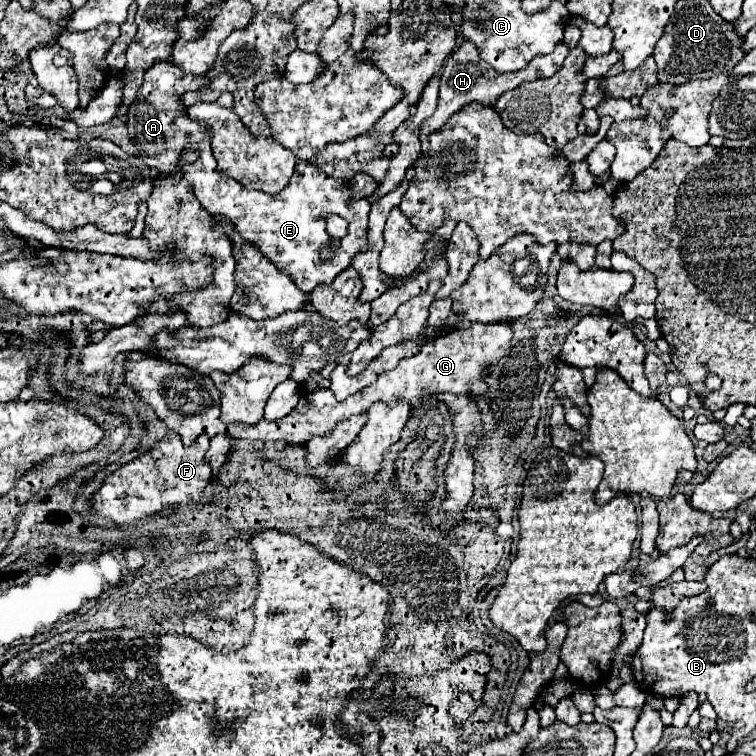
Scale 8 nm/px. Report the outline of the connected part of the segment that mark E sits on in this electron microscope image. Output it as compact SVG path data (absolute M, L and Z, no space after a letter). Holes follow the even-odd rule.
M191 142L191 144L187 144L187 148L199 150L199 160L195 160L193 164L183 164L183 172L185 172L185 178L189 182L193 182L195 196L201 202L201 206L213 218L221 220L221 226L227 236L231 236L233 232L241 234L243 242L257 246L263 252L263 256L267 256L279 270L287 272L303 292L309 294L319 284L331 284L335 280L335 276L349 266L349 262L353 260L353 256L357 252L367 250L367 216L369 216L371 204L367 200L349 202L349 184L347 182L325 176L325 172L321 172L311 162L297 160L295 172L293 172L289 184L279 194L265 194L261 190L245 190L237 180L217 172L217 160L211 154L211 142L201 142L201 144ZM321 212L335 212L335 214L343 216L349 222L349 234L345 238L331 238L325 230L325 222L317 220Z

